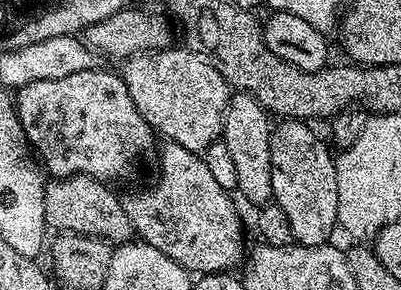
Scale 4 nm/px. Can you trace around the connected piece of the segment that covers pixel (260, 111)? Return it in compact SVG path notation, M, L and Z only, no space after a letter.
M234 91L225 107L225 125L221 127L220 139L224 140L231 158L235 162L236 191L242 192L251 203L264 206L273 200L271 186L271 127L270 113L265 111L251 94Z

